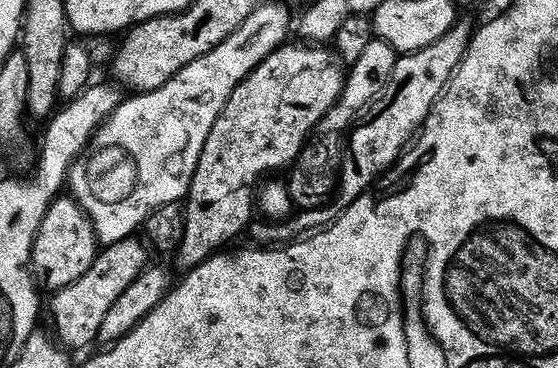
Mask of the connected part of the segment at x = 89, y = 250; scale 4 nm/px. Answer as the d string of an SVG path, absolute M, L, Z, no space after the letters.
M58 194L49 203L43 214L43 222L35 234L35 242L29 251L29 271L38 289L52 294L63 286L75 282L95 262L99 251L99 241L89 215L82 210L76 200L68 194Z

